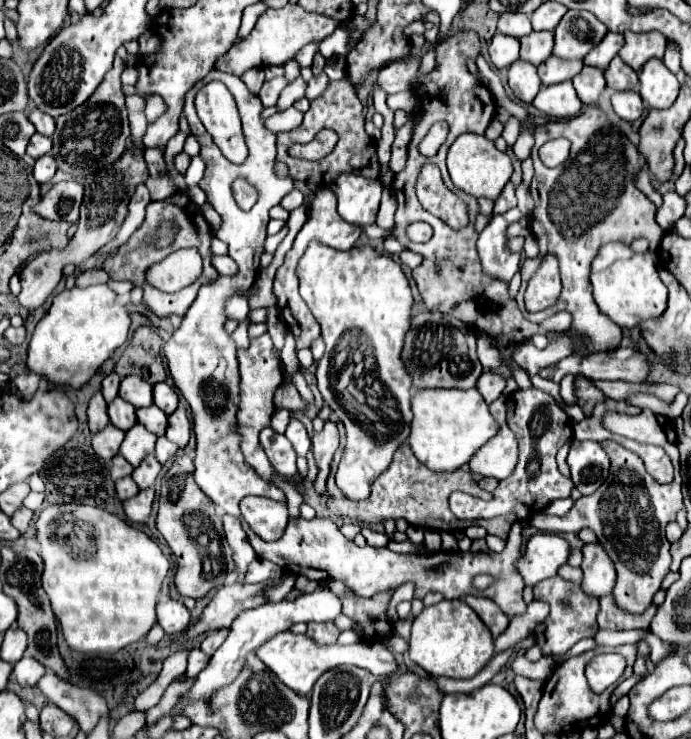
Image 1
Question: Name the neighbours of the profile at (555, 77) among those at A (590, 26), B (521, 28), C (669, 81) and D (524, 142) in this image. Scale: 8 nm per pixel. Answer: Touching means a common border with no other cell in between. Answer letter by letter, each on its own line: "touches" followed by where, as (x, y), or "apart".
A: touches (566, 59)
B: apart
C: apart
D: apart

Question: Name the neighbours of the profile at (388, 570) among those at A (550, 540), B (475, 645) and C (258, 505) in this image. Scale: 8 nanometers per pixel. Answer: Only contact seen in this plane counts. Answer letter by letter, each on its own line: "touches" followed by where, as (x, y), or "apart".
A: touches (518, 568)
B: touches (452, 599)
C: touches (266, 540)

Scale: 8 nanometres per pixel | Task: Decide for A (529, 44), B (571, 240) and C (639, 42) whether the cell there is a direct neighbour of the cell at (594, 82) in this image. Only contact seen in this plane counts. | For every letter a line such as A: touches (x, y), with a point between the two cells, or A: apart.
A: apart
B: touches (590, 104)
C: apart

